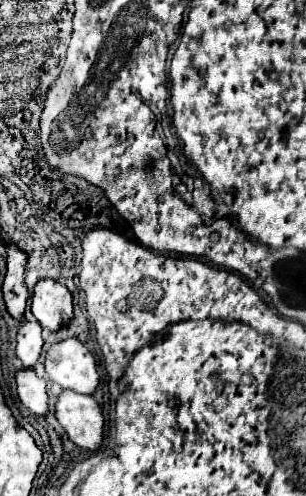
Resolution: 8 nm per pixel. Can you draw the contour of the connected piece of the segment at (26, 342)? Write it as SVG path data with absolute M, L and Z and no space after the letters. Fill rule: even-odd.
M26 317L18 323L18 335L16 335L16 355L22 361L24 367L32 367L40 353L42 353L42 327L36 319Z

